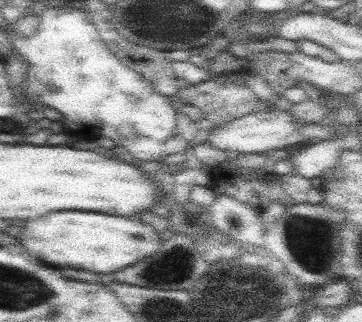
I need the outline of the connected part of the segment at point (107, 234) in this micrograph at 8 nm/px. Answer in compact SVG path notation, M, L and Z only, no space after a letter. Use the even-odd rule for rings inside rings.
M57 211L29 218L21 227L19 243L38 259L62 268L85 269L95 273L113 273L131 266L141 258L153 255L160 241L157 231L148 221L129 219L121 215L103 215L94 211Z

